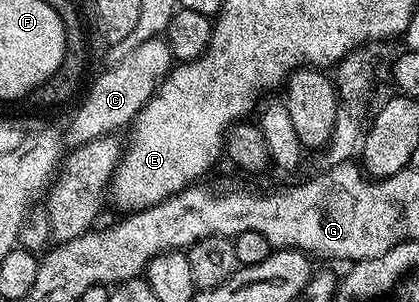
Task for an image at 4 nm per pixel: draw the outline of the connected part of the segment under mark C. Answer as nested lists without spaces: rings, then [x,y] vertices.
[[[163,37],[146,40],[146,44],[138,44],[126,60],[101,69],[101,74],[92,82],[84,103],[76,110],[76,115],[62,130],[62,138],[69,147],[90,144],[90,140],[107,138],[115,135],[116,130],[131,127],[138,112],[152,99],[154,92],[163,84],[164,77],[172,70],[174,59],[172,49]]]

